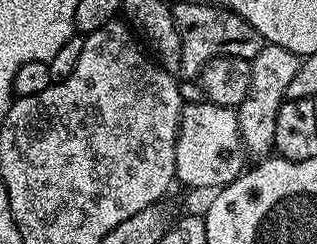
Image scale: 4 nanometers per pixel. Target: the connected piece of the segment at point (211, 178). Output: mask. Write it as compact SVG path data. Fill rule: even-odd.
M205 101L203 103L187 103L181 108L179 135L176 137L175 143L175 178L179 182L181 180L186 186L196 189L221 189L240 176L245 165L246 154L238 131L237 115L231 106Z

